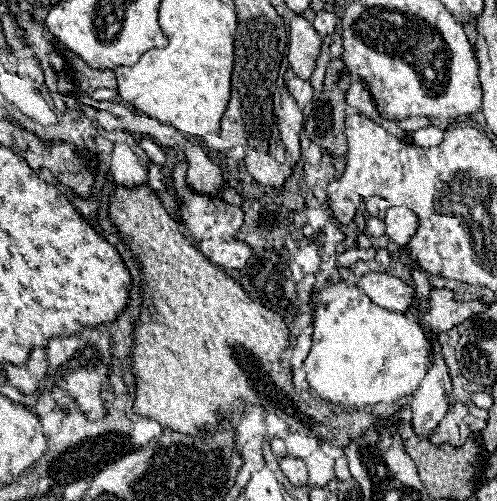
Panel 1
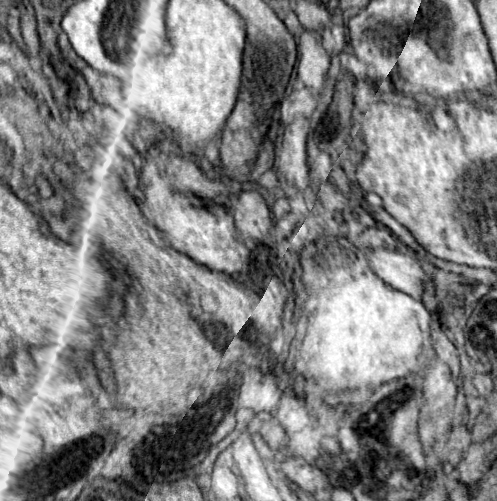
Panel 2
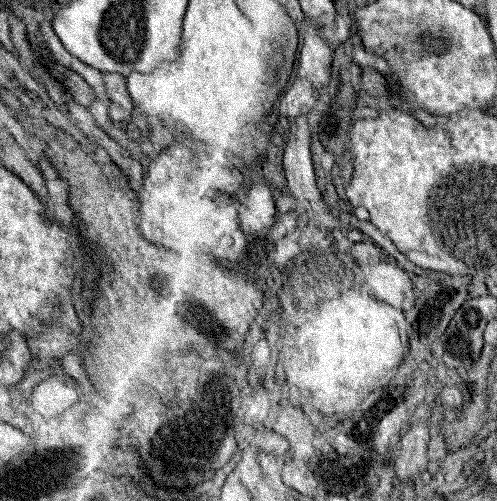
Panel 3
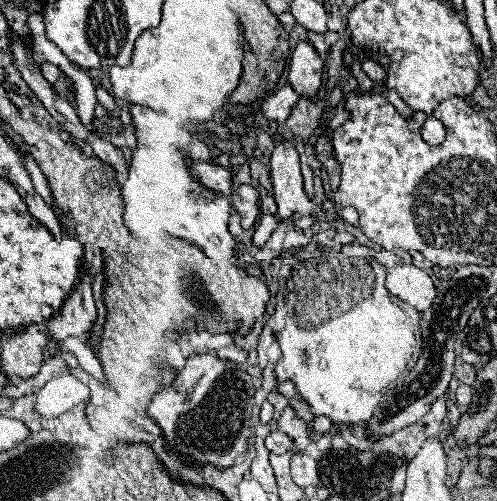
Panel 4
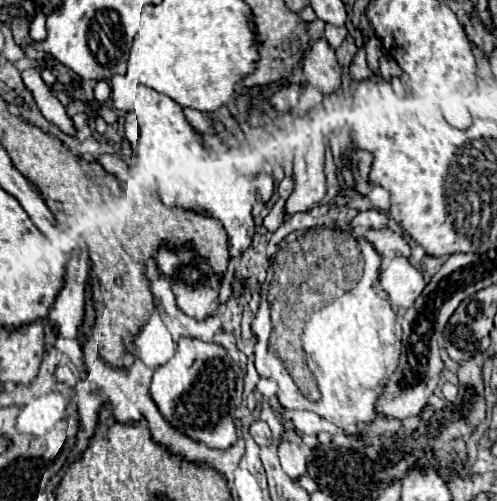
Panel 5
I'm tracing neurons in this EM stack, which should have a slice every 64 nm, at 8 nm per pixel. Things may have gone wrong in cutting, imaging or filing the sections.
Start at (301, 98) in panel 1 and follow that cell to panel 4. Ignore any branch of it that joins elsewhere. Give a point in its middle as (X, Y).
(279, 107)

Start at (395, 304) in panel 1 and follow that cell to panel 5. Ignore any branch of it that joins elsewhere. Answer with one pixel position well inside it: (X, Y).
(403, 284)

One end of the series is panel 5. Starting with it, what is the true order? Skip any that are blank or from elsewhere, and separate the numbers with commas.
5, 4, 3, 2, 1

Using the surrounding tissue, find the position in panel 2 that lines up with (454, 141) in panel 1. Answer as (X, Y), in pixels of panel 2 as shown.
(475, 129)

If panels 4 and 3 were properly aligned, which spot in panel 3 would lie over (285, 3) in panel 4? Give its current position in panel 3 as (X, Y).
(294, 0)

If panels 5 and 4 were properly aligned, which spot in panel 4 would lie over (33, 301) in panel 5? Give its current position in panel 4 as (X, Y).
(36, 300)

